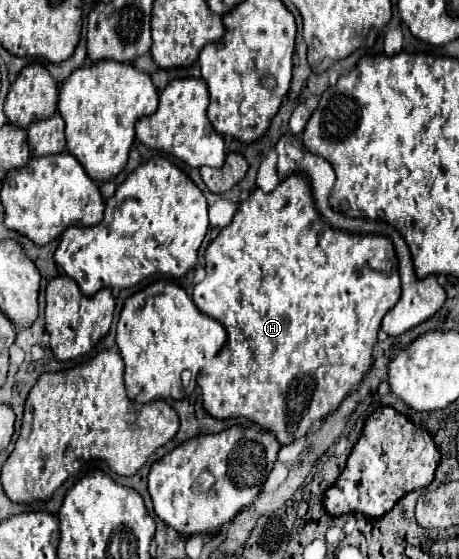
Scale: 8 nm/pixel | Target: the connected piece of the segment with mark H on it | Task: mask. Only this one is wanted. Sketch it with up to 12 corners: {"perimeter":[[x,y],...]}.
{"perimeter":[[300,172],[206,250],[214,418],[290,444],[366,376],[400,300],[388,236]]}

